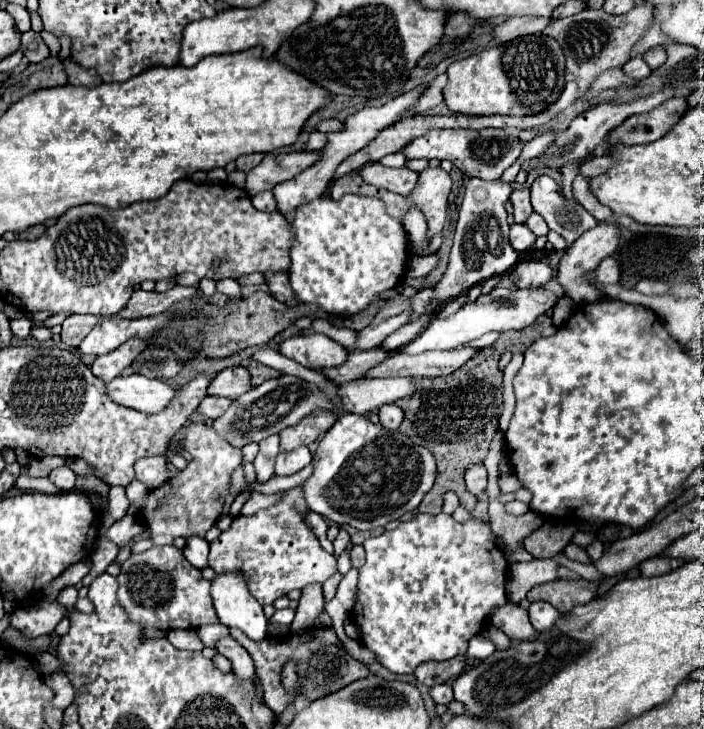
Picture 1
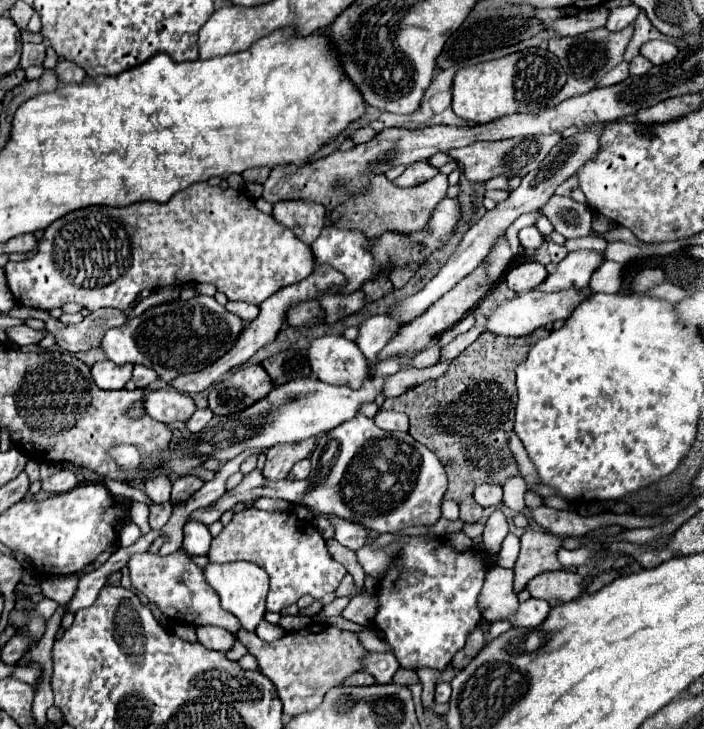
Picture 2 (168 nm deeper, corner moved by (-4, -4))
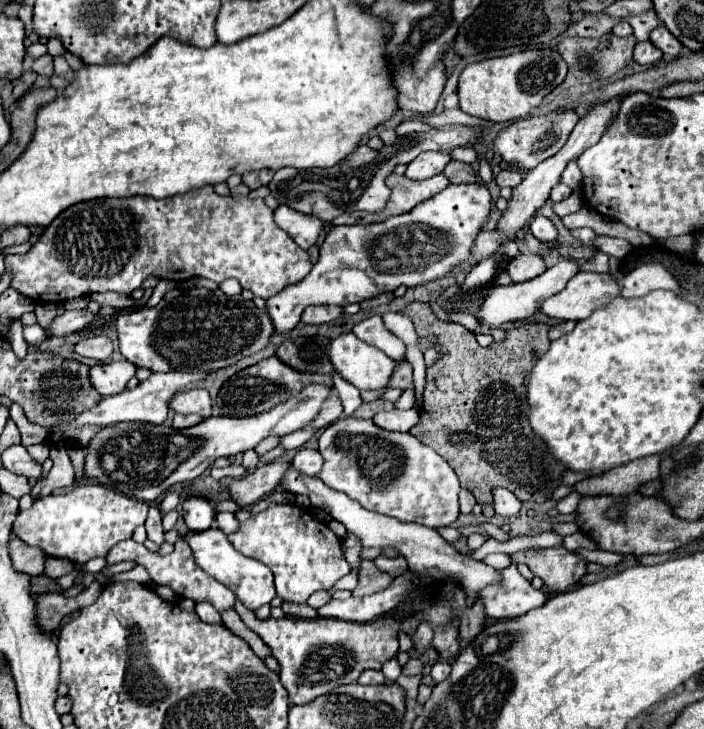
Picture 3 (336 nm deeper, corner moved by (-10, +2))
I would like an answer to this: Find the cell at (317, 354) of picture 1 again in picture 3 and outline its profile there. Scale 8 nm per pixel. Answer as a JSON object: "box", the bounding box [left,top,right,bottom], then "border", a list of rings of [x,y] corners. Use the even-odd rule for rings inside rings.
{"box":[329,332,395,390],"border":[[[353,332],[331,340],[329,360],[333,368],[359,390],[385,388],[395,368],[395,362],[385,352],[359,340]]]}

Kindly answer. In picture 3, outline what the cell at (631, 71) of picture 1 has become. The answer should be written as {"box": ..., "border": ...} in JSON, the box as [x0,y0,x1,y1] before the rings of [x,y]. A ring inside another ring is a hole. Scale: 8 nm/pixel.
{"box":[633,42,661,66],"border":[[[639,42],[635,44],[635,52],[633,52],[633,60],[641,66],[653,66],[661,60],[661,50],[655,48],[651,42]]]}

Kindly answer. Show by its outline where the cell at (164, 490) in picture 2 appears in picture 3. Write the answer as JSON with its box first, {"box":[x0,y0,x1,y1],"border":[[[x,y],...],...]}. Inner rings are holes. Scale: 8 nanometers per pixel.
{"box":[159,488,179,512],"border":[[[171,488],[171,490],[167,490],[167,494],[165,494],[165,498],[163,498],[159,510],[161,510],[161,512],[167,512],[167,510],[177,508],[177,504],[179,504],[179,492]]]}

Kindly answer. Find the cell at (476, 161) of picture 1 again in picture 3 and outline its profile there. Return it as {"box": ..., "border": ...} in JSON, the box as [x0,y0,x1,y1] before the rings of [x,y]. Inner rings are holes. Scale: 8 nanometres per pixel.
{"box":[493,112,579,170],"border":[[[551,112],[543,116],[531,116],[531,118],[517,120],[497,134],[497,138],[493,140],[493,152],[501,156],[503,162],[511,164],[511,168],[531,170],[539,162],[551,158],[551,154],[561,150],[563,142],[567,142],[571,130],[575,128],[575,122],[579,122],[577,114],[551,114]]]}

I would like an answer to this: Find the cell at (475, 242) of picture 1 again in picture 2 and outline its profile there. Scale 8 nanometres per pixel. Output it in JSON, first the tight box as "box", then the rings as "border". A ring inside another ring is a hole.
{"box":[487,236,513,282],"border":[[[503,236],[503,238],[497,240],[497,244],[495,244],[495,246],[491,248],[491,252],[489,252],[489,264],[487,264],[489,278],[491,278],[493,282],[497,282],[497,280],[503,276],[503,272],[507,270],[507,266],[509,266],[511,260],[513,260],[513,252],[511,252],[511,248],[509,248],[507,238]]]}

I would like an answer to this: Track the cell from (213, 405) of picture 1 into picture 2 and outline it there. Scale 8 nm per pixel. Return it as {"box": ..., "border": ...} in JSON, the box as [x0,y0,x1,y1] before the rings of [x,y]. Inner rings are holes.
{"box":[185,408,213,432],"border":[[[203,408],[203,410],[197,410],[187,422],[185,422],[185,428],[189,432],[199,432],[205,428],[205,424],[213,418],[213,412],[209,408]]]}

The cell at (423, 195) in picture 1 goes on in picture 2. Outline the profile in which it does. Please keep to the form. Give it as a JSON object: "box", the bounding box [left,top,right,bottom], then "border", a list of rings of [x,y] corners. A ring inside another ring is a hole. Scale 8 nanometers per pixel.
{"box":[331,174,447,238],"border":[[[437,174],[431,180],[423,182],[421,186],[413,188],[399,188],[393,182],[389,182],[385,176],[373,176],[371,188],[365,196],[357,196],[353,200],[347,200],[337,210],[331,212],[331,224],[335,228],[357,228],[365,232],[369,238],[379,238],[383,232],[401,232],[411,234],[417,230],[423,230],[433,208],[445,198],[447,194],[447,176]]]}

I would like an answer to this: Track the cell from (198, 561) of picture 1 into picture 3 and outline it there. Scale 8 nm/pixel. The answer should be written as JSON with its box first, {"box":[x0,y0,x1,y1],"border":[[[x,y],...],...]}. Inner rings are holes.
{"box":[183,496,215,532],"border":[[[191,496],[183,502],[183,518],[191,532],[203,532],[213,526],[215,510],[205,498]]]}

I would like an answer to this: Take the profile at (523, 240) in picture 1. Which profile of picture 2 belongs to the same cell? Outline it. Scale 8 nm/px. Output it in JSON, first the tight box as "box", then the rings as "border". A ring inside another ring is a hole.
{"box":[519,226,543,250],"border":[[[527,226],[519,232],[519,240],[521,240],[521,246],[527,248],[527,250],[535,250],[543,244],[543,236],[541,232],[535,228],[535,226]]]}

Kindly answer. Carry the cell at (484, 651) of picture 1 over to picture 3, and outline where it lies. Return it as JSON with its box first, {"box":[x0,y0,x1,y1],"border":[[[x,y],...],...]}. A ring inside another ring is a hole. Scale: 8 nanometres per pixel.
{"box":[479,564,547,618],"border":[[[517,564],[501,570],[501,576],[503,584],[487,586],[487,590],[483,590],[483,598],[479,598],[485,604],[485,614],[491,618],[519,618],[529,610],[541,608],[547,602],[547,594],[543,590],[535,590],[529,582],[525,582],[517,570]]]}

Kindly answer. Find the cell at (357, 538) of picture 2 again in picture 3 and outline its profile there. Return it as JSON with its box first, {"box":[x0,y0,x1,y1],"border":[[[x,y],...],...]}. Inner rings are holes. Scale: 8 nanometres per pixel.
{"box":[281,466,501,602],"border":[[[293,466],[291,470],[287,470],[287,478],[285,482],[281,484],[285,490],[293,492],[293,494],[307,494],[309,500],[311,500],[311,506],[314,508],[322,508],[331,516],[335,518],[337,522],[341,522],[349,534],[355,534],[361,542],[361,546],[365,548],[383,548],[383,546],[393,546],[401,552],[401,556],[409,562],[409,570],[416,574],[416,576],[422,580],[419,583],[420,588],[426,588],[427,586],[436,584],[439,580],[445,580],[445,578],[453,578],[457,582],[461,582],[461,586],[465,588],[467,592],[467,598],[469,602],[475,600],[479,596],[479,592],[491,584],[499,584],[501,580],[501,574],[497,568],[493,566],[487,566],[485,562],[479,562],[479,560],[473,560],[461,552],[457,552],[449,542],[445,542],[437,530],[433,528],[425,528],[425,526],[419,526],[419,524],[403,524],[395,518],[389,518],[389,516],[383,516],[383,514],[375,514],[367,508],[363,508],[359,502],[347,498],[347,494],[339,494],[335,490],[327,490],[327,486],[323,486],[323,482],[317,482],[317,478],[311,478],[311,476],[305,476],[305,474],[295,474]]]}

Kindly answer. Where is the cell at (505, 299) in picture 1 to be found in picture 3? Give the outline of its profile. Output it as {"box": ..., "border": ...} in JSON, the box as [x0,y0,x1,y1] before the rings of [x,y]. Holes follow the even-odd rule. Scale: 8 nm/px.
{"box":[539,272,619,322],"border":[[[579,272],[567,282],[567,286],[559,294],[543,300],[539,310],[551,318],[577,322],[591,316],[593,310],[605,306],[611,296],[617,294],[619,286],[609,274]]]}

